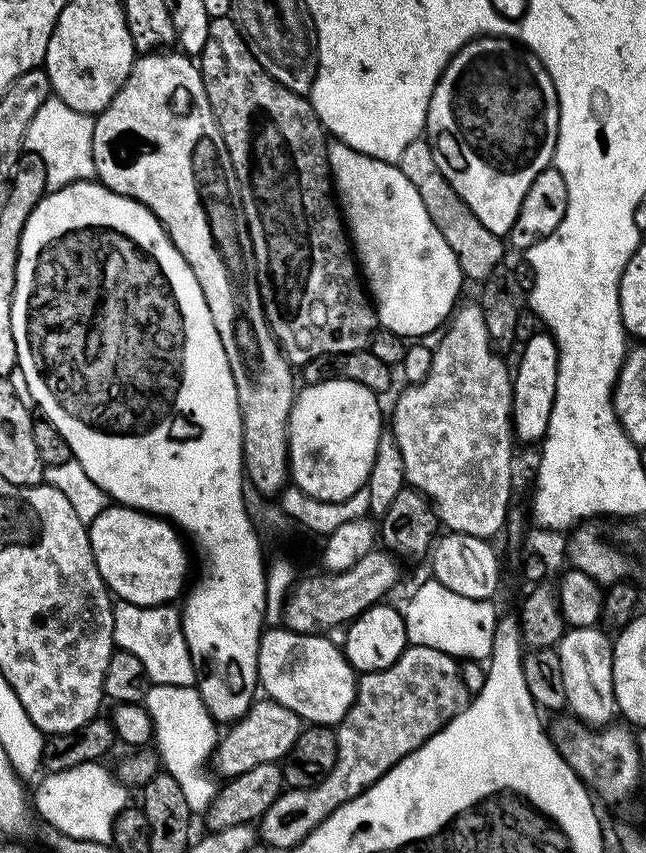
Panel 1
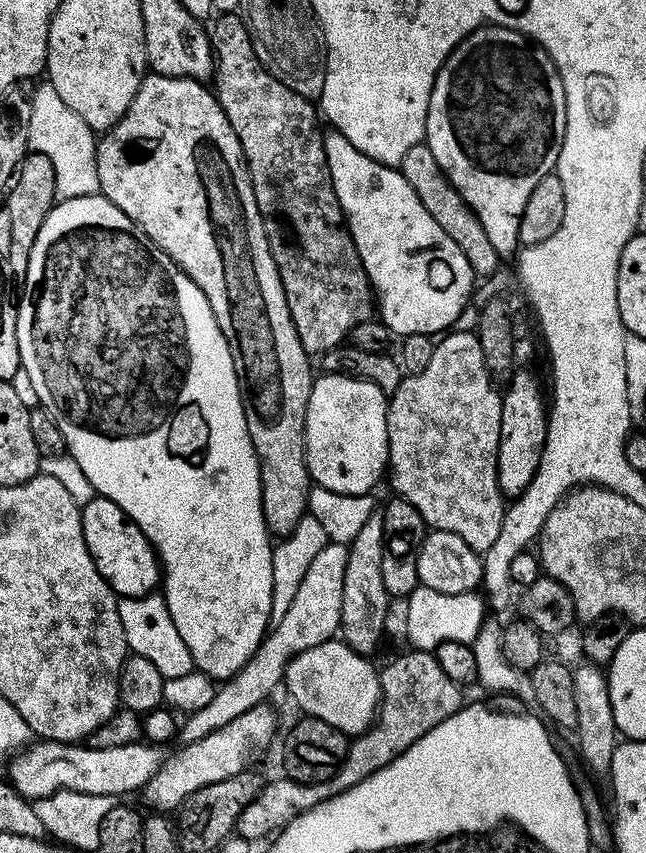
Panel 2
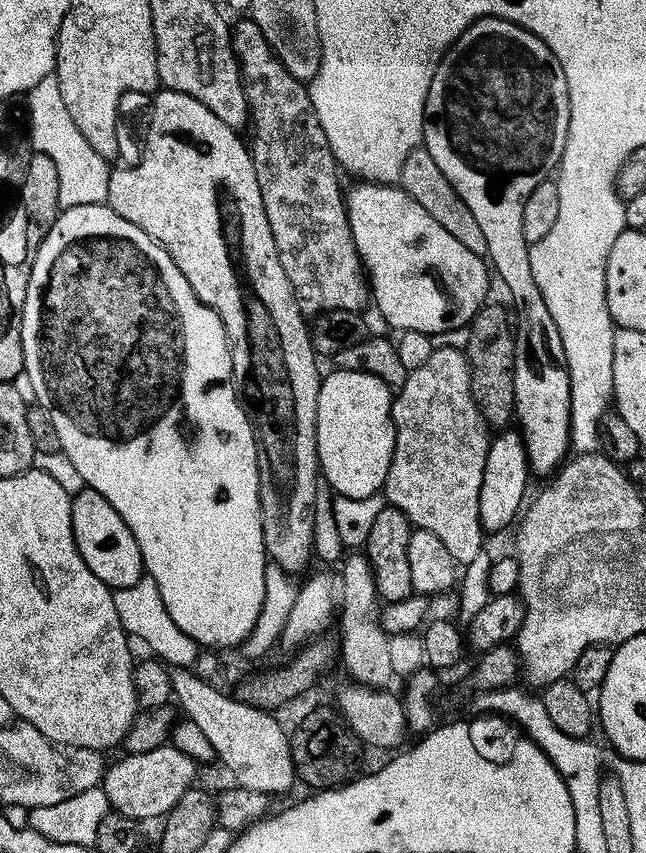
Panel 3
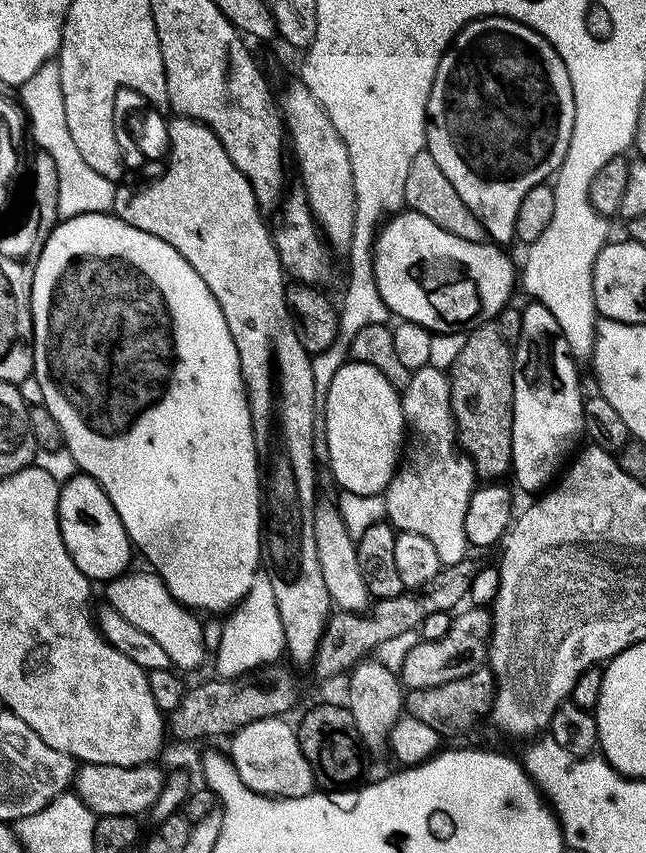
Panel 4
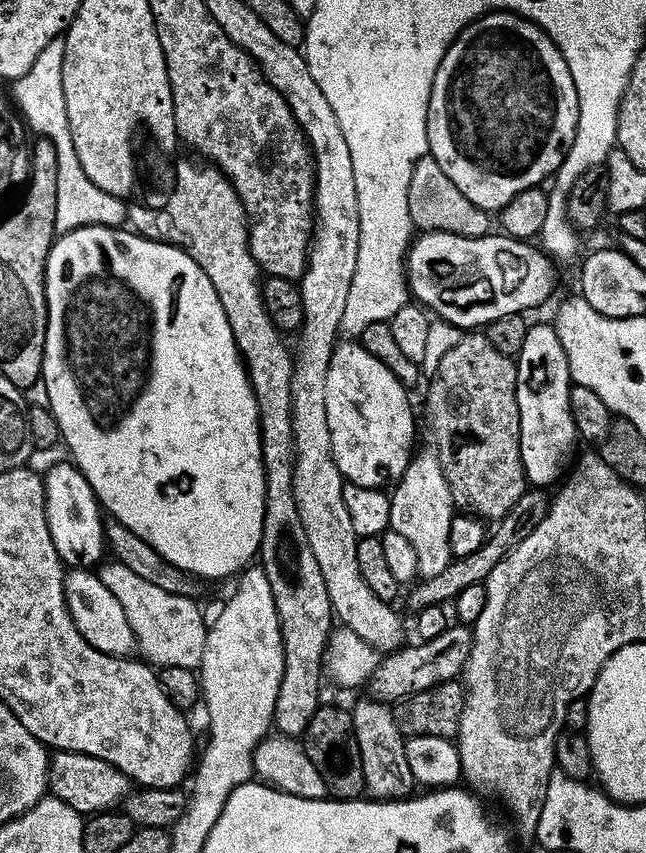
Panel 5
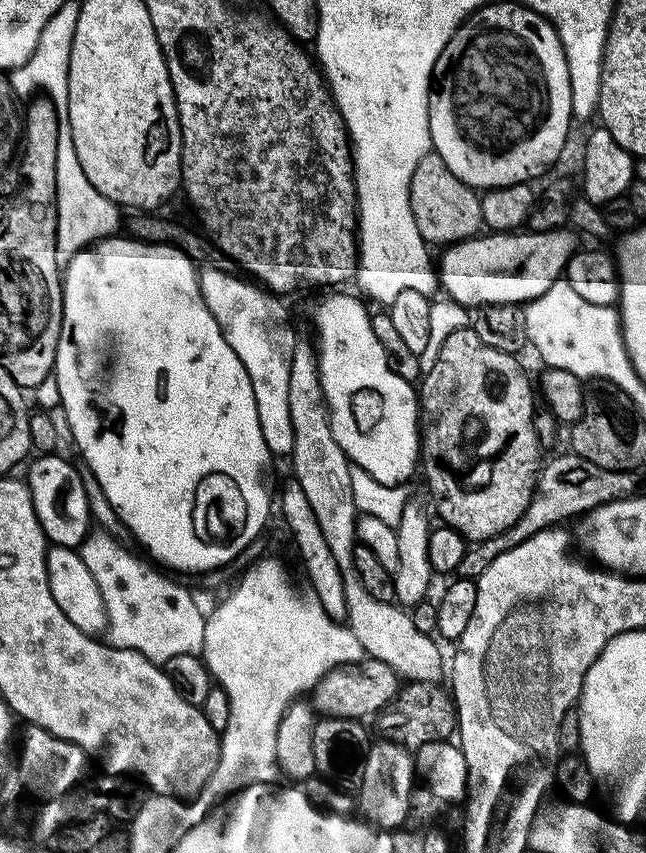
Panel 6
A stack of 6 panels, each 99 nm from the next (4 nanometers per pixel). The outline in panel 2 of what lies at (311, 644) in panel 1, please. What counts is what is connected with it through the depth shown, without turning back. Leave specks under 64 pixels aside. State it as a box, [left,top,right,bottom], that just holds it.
[284,638,381,738]

